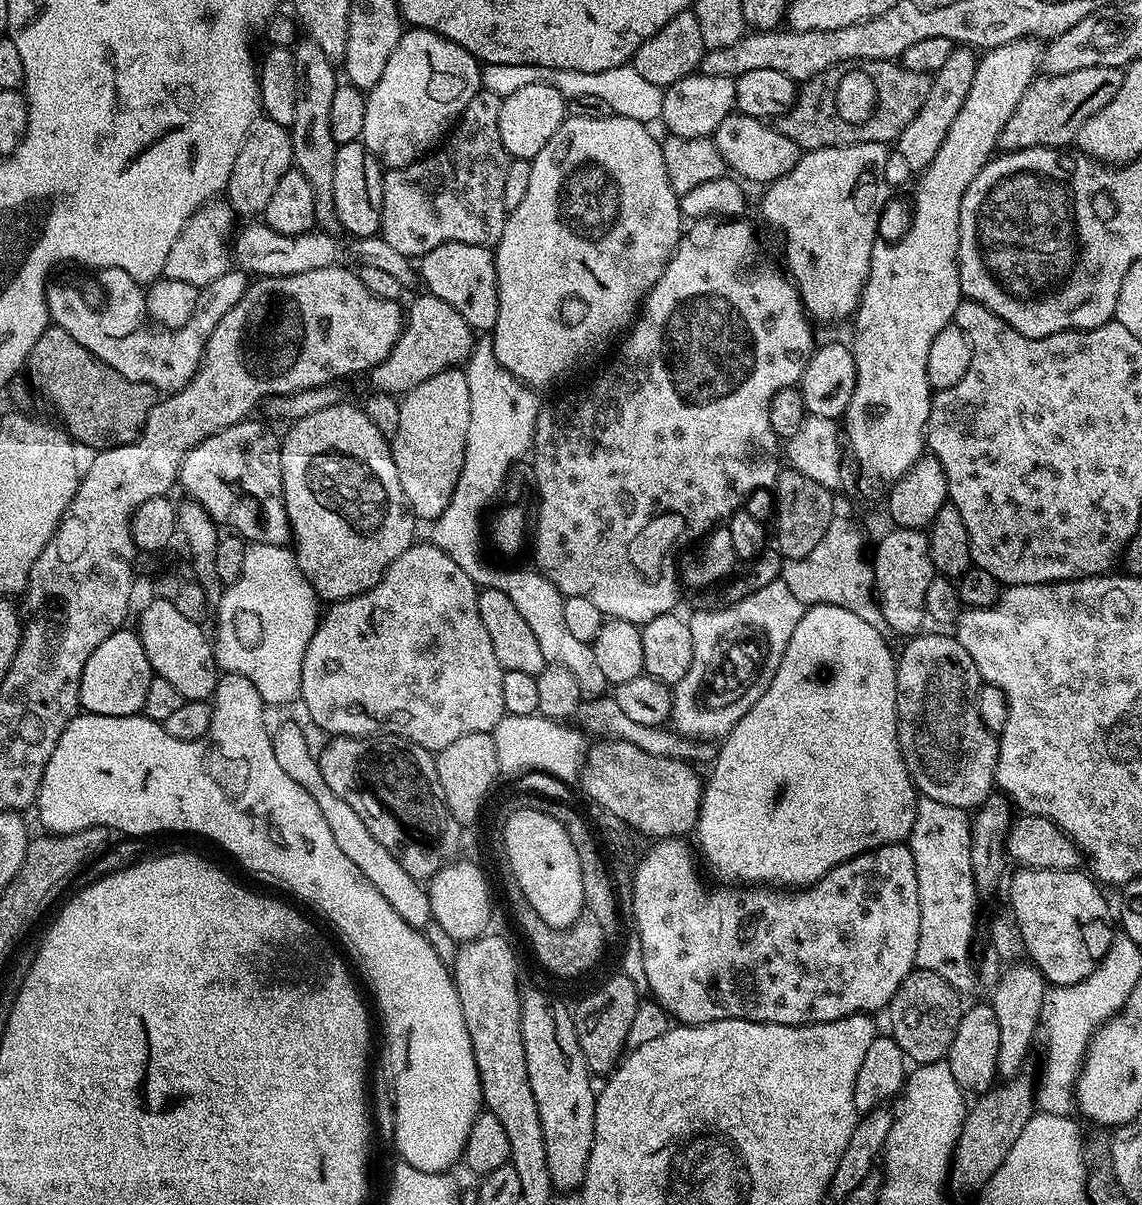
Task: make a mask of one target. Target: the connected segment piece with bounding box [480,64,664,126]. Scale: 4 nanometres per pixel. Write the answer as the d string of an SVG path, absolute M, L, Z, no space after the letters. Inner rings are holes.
M485 64L480 70L480 83L483 91L498 94L501 98L514 94L514 90L522 90L522 86L549 84L564 95L565 101L602 98L602 102L606 102L606 106L610 106L615 115L634 118L645 126L651 125L651 120L660 120L664 101L664 89L654 86L654 82L646 82L646 78L642 78L642 74L638 74L638 70L634 70L628 64L618 66L614 70L597 72L543 68L529 64Z

